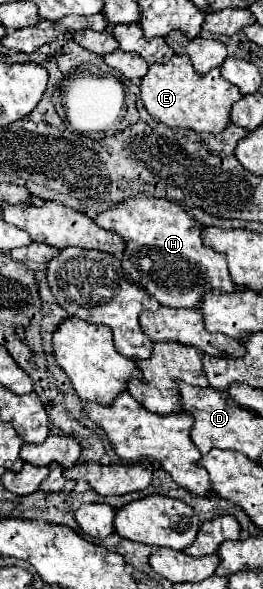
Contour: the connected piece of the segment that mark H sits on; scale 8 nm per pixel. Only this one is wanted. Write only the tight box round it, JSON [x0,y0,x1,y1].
[95,195,235,309]

